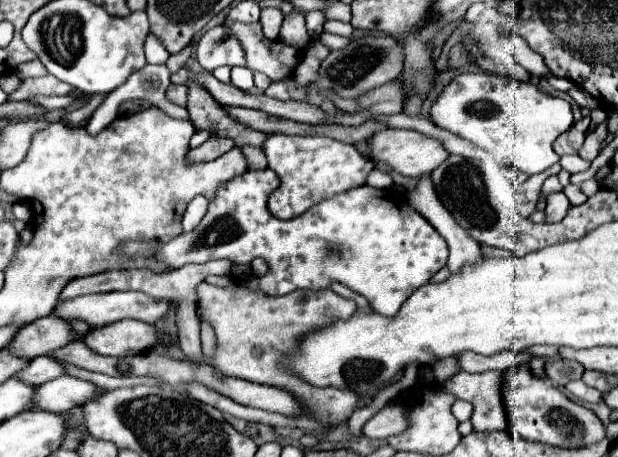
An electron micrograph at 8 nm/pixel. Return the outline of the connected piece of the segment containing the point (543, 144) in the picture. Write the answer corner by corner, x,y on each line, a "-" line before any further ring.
464,73
444,87
430,111
432,121
456,133
480,149
492,153
498,163
514,165
520,171
534,175
558,163
552,143
574,121
570,103
562,97
552,97
532,83
508,79
490,73

